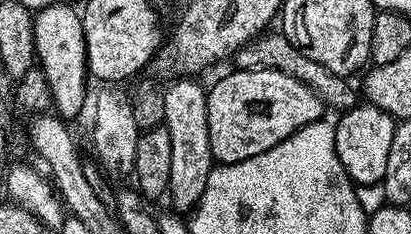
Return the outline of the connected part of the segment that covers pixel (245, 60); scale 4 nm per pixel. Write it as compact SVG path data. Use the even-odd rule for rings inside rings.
M264 32L258 38L252 38L250 42L244 44L240 50L236 50L233 55L234 65L240 70L285 72L285 76L293 76L293 80L301 80L301 84L305 84L305 88L309 88L323 101L323 105L328 111L342 112L352 110L355 106L360 105L361 98L356 87L354 90L347 83L350 81L344 75L329 72L329 68L325 68L325 64L317 64L317 60L309 60L309 56L305 56L305 52L298 50L282 32L271 33Z

